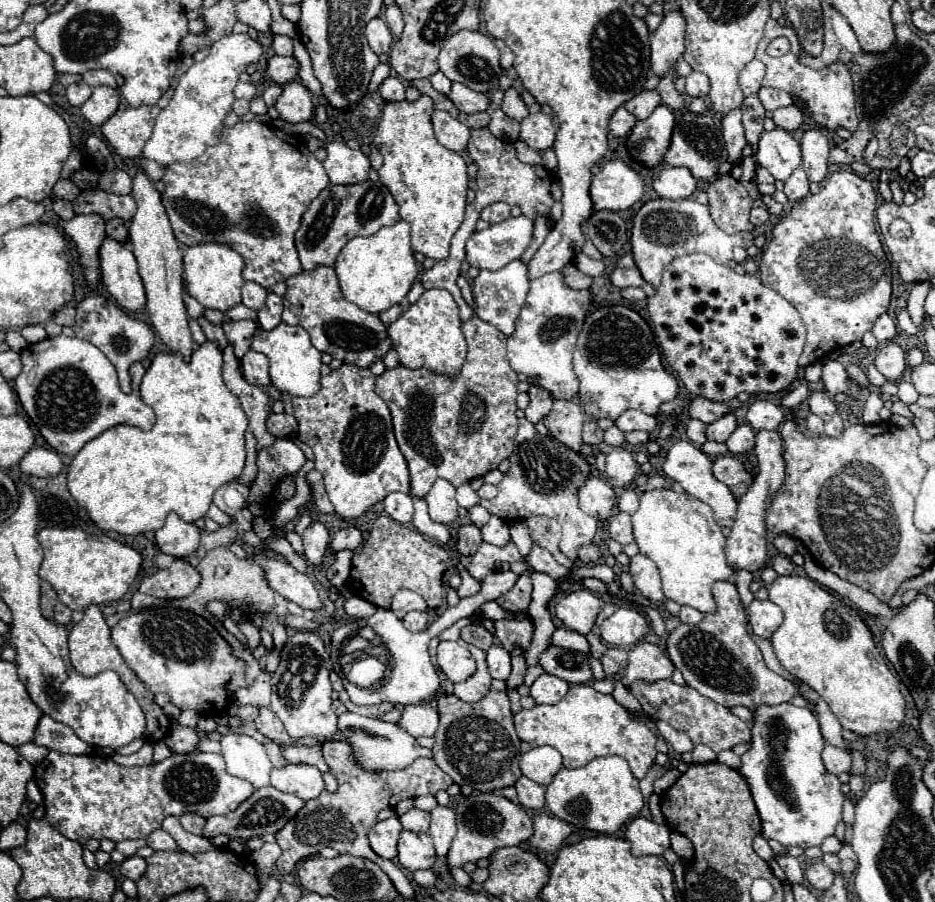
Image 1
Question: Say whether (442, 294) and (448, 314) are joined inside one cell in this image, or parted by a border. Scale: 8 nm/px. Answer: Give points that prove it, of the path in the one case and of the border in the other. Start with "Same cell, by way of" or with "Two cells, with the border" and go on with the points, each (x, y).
Same cell, by way of (445, 310)

